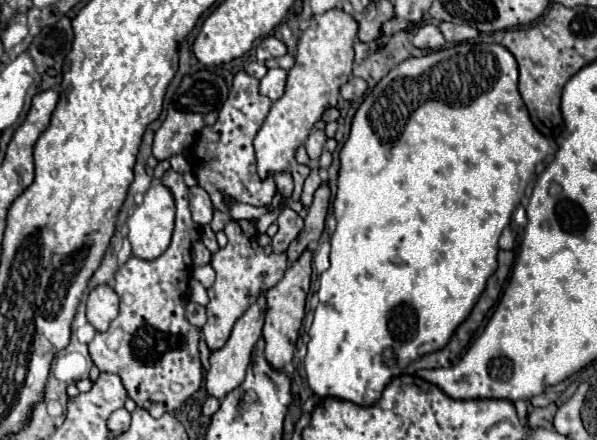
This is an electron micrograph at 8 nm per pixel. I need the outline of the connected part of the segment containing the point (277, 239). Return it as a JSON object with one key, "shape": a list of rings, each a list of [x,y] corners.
{"shape":[[[285,205],[277,217],[277,225],[279,225],[279,231],[275,233],[271,247],[275,253],[283,253],[287,251],[289,243],[301,233],[303,219],[293,209],[289,209],[289,205]]]}

